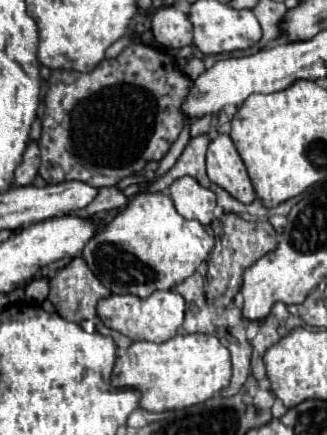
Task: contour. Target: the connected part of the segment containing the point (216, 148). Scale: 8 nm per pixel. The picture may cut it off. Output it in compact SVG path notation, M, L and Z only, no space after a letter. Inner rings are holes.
M217 135L207 149L207 175L237 201L249 205L257 199L245 165L229 135Z

